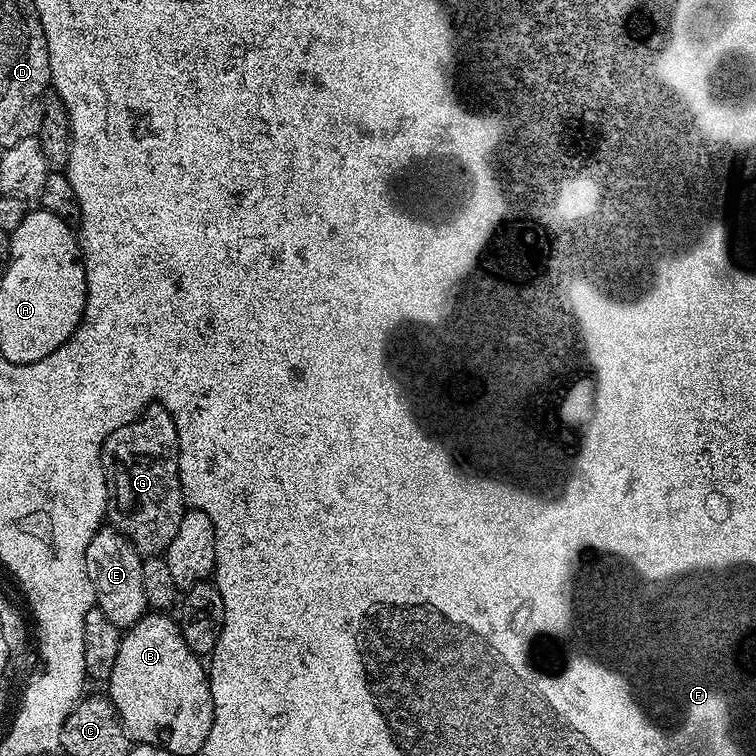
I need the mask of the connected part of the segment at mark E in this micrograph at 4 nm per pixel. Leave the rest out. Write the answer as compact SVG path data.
M100 527L94 534L94 538L90 538L90 546L86 546L86 574L92 579L92 585L94 586L94 594L96 595L95 607L100 608L102 614L106 614L106 618L110 618L110 622L114 622L114 626L121 630L132 628L134 622L138 622L146 615L140 608L143 565L144 560L140 553L136 551L136 547L114 527Z

